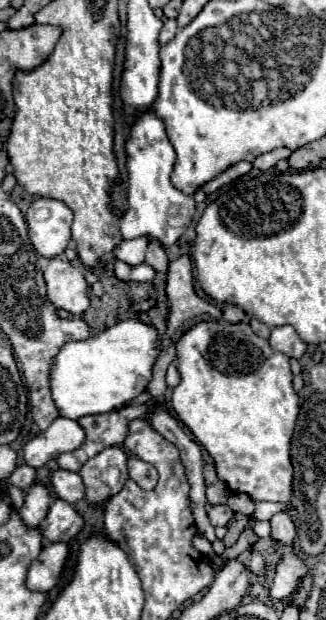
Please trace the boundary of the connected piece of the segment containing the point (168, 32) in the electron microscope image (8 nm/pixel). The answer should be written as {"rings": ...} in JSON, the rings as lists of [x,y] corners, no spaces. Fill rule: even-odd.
{"rings":[[[165,20],[163,30],[161,30],[161,34],[159,34],[159,44],[161,44],[161,46],[167,44],[175,34],[177,34],[177,22],[175,22],[175,20]]]}

